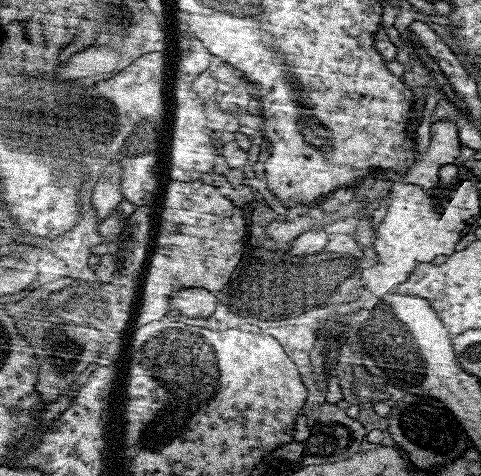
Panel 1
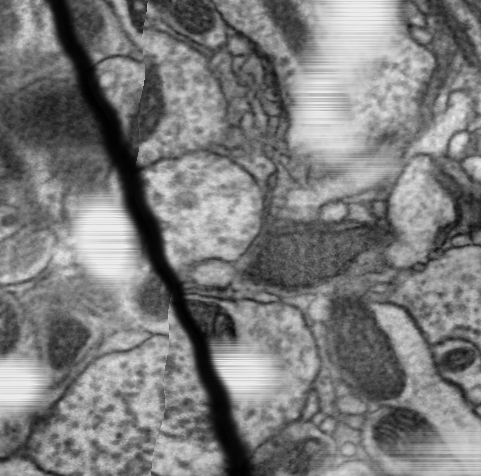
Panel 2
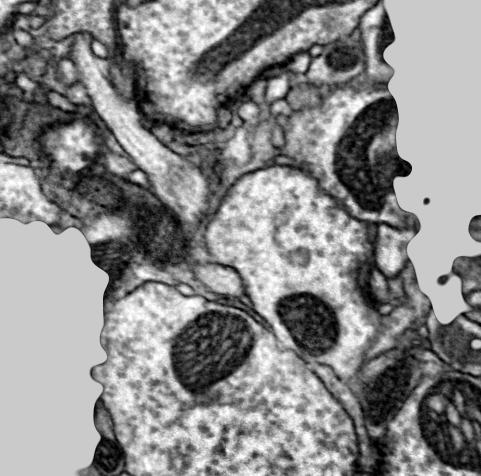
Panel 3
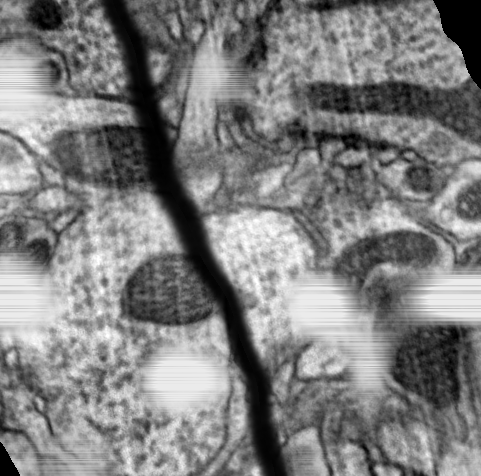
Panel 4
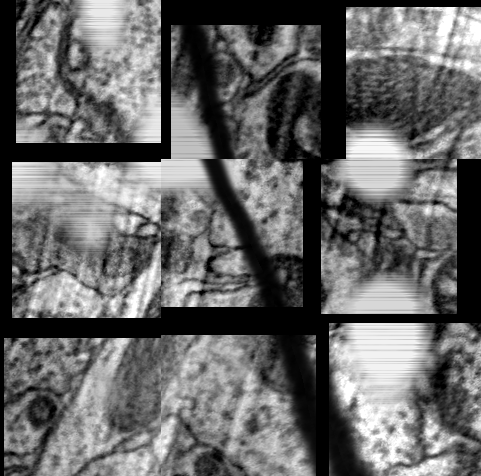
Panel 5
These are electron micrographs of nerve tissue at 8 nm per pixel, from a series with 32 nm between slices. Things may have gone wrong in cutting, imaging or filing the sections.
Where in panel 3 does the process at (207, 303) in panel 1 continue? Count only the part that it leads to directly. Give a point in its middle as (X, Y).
(225, 282)

